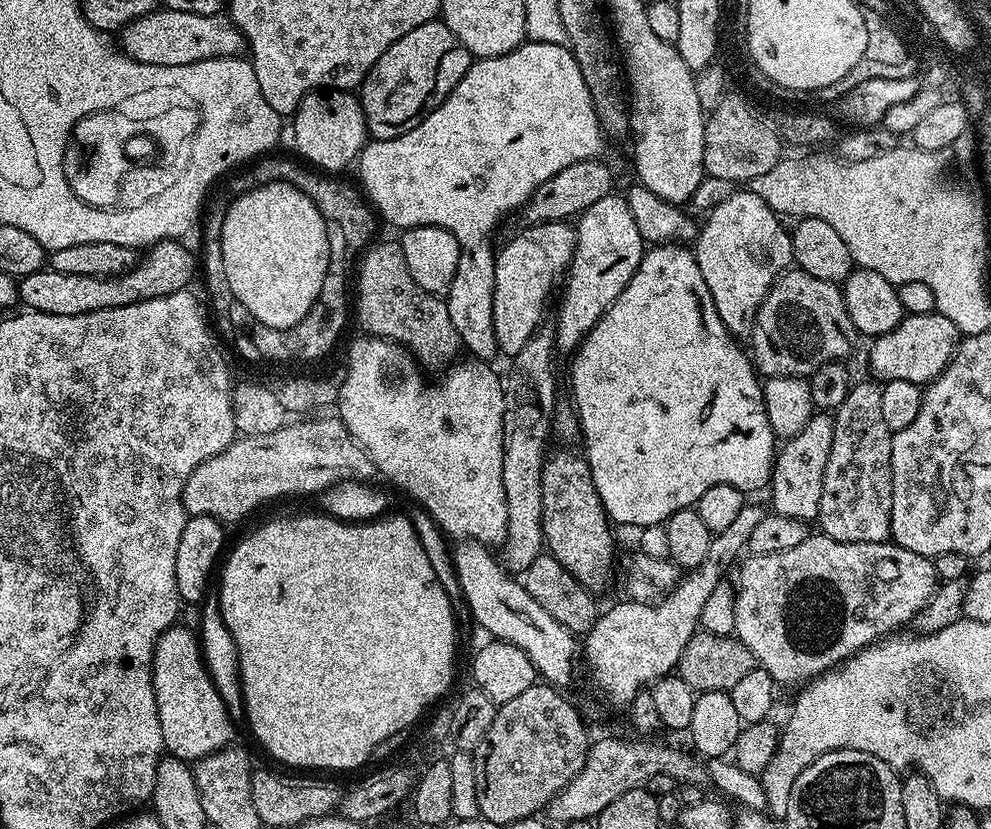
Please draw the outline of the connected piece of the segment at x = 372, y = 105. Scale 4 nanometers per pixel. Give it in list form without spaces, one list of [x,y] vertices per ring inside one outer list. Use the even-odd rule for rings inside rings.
[[[439,19],[410,30],[410,34],[402,34],[402,38],[391,44],[382,58],[378,58],[358,89],[369,137],[373,140],[389,140],[406,134],[406,130],[414,130],[414,126],[418,126],[418,122],[430,115],[451,94],[454,86],[462,82],[473,59],[472,53],[466,50],[466,46],[462,46],[460,39]]]

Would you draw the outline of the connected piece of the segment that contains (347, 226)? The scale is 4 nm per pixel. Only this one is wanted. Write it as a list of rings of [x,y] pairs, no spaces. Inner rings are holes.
[[[268,154],[257,159],[247,170],[233,171],[227,177],[227,180],[229,179],[228,188],[232,191],[232,194],[247,192],[248,189],[255,188],[257,184],[269,184],[271,180],[284,180],[287,184],[293,184],[298,190],[305,192],[311,200],[320,200],[318,210],[324,208],[324,212],[328,212],[324,218],[325,220],[330,222],[340,220],[339,227],[343,229],[343,237],[356,236],[356,240],[360,240],[360,236],[369,236],[368,228],[378,228],[376,216],[368,220],[368,215],[373,212],[373,209],[370,208],[364,212],[364,208],[369,204],[369,201],[365,199],[361,189],[355,183],[352,185],[347,184],[344,180],[336,180],[340,178],[332,174],[325,174],[320,170],[313,170],[301,163],[299,159],[296,159],[297,161],[287,160],[284,156],[276,155]],[[248,170],[249,172],[244,172]]]

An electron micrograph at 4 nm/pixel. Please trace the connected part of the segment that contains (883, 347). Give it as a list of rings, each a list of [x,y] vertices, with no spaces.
[[[934,311],[930,314],[918,314],[917,316],[905,315],[902,323],[894,326],[894,330],[875,337],[871,341],[872,349],[868,352],[868,364],[872,367],[873,372],[871,375],[880,382],[901,380],[902,382],[914,382],[921,386],[927,386],[952,361],[957,343],[958,333],[954,322],[950,322],[950,318],[946,318],[942,313]]]

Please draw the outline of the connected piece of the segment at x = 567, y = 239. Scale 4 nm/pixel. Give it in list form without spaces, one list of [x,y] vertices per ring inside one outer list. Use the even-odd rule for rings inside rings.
[[[551,220],[545,224],[529,224],[521,227],[521,232],[505,246],[496,252],[494,266],[494,338],[496,347],[501,353],[505,352],[508,358],[518,354],[526,342],[534,334],[540,321],[545,319],[544,307],[548,304],[548,295],[552,287],[559,285],[565,279],[568,266],[572,262],[574,246],[576,245],[576,229],[571,223],[563,220]]]

